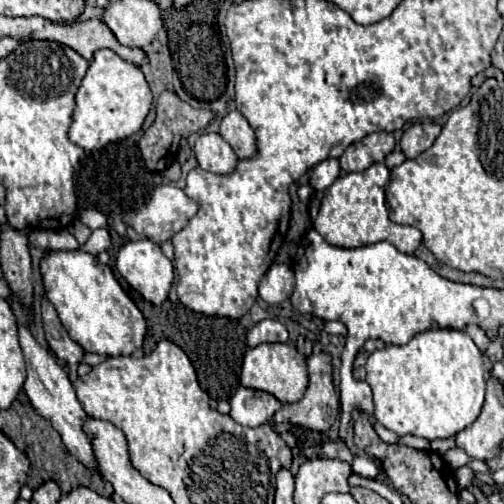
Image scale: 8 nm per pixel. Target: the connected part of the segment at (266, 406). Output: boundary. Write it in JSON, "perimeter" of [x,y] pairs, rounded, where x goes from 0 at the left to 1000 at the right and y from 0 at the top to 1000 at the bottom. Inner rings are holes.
{"perimeter":[[[476,766],[456,794],[456,825],[480,845],[516,845],[540,833],[544,817],[560,810],[560,802],[532,778],[484,770]]]}

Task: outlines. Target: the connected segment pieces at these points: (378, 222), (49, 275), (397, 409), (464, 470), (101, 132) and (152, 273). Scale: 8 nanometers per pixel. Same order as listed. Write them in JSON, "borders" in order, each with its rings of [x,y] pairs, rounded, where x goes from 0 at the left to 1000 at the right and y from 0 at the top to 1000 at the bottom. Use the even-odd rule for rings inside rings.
{"borders":[[[[742,325],[738,333],[706,345],[675,345],[671,357],[643,377],[631,425],[619,433],[623,456],[659,488],[710,492],[746,480],[774,480],[802,504],[821,504],[837,480],[837,460],[821,448],[782,444],[770,433],[762,377],[774,357],[774,335],[762,325]]],[[[103,496],[91,504],[91,512],[79,520],[79,544],[91,591],[103,599],[103,607],[115,619],[115,631],[123,635],[127,651],[135,655],[139,671],[155,679],[171,698],[190,698],[206,706],[258,706],[266,694],[274,694],[286,679],[290,663],[290,635],[282,619],[270,611],[262,591],[242,575],[234,563],[222,532],[214,524],[198,524],[190,508],[155,496]]],[[[845,655],[802,687],[762,687],[730,706],[722,730],[726,758],[742,778],[742,825],[790,865],[897,869],[948,829],[960,802],[956,702],[913,655]]],[[[921,925],[903,935],[903,952],[911,972],[929,968],[942,946],[942,938],[929,927]]],[[[202,95],[187,107],[171,151],[151,183],[151,214],[143,226],[139,278],[167,298],[198,298],[218,282],[270,266],[302,214],[302,183],[274,131],[242,119],[226,99]]],[[[270,476],[270,480],[254,480],[250,488],[238,492],[234,508],[230,508],[230,532],[234,540],[250,552],[250,560],[278,579],[294,599],[302,603],[321,603],[333,591],[337,567],[345,560],[345,528],[341,520],[325,508],[317,484],[302,480],[302,476]]]]}

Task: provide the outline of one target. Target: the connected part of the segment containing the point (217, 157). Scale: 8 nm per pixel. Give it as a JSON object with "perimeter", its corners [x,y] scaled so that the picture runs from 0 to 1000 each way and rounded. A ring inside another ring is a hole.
{"perimeter":[[[425,262],[397,266],[385,290],[385,302],[389,302],[393,329],[401,337],[413,337],[425,345],[460,345],[468,337],[472,310],[437,266],[425,266]]]}

